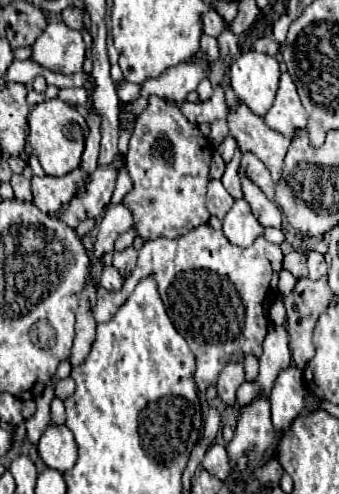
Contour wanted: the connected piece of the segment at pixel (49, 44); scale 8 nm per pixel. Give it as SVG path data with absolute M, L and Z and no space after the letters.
M49 21L47 29L33 43L31 59L51 71L83 71L85 45L81 33L61 21Z

